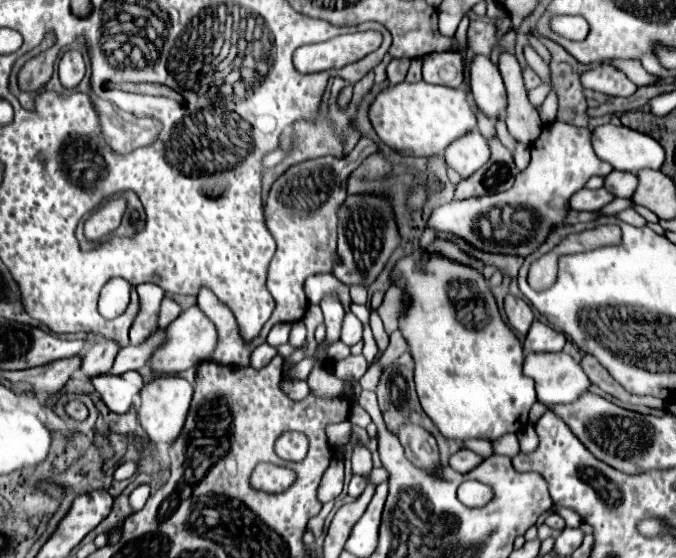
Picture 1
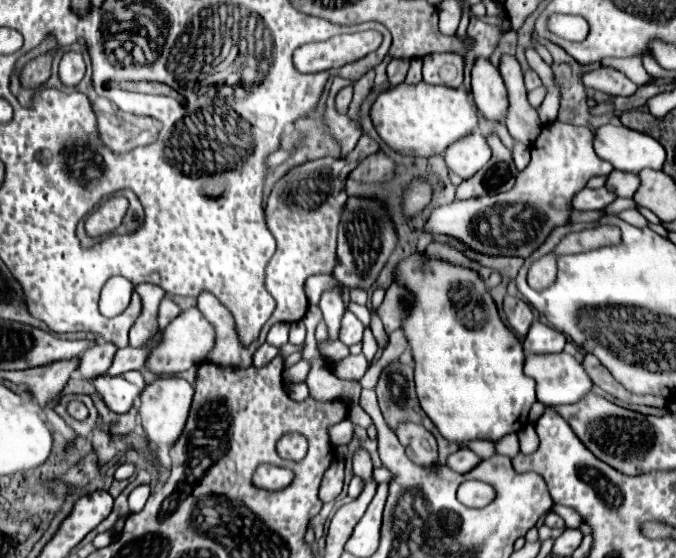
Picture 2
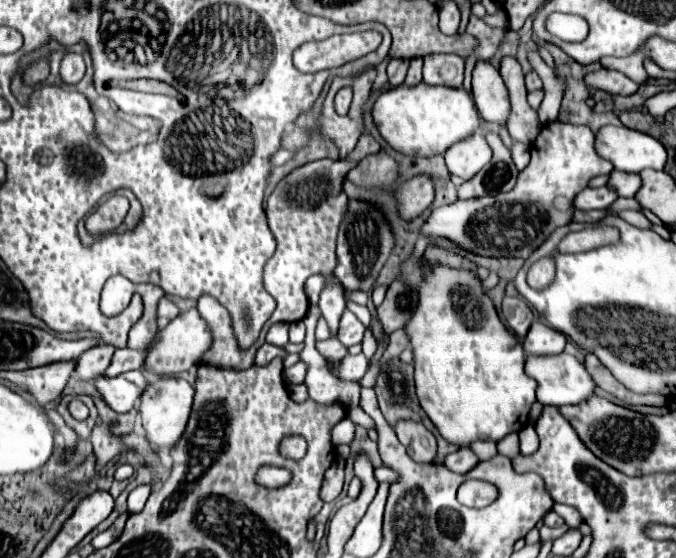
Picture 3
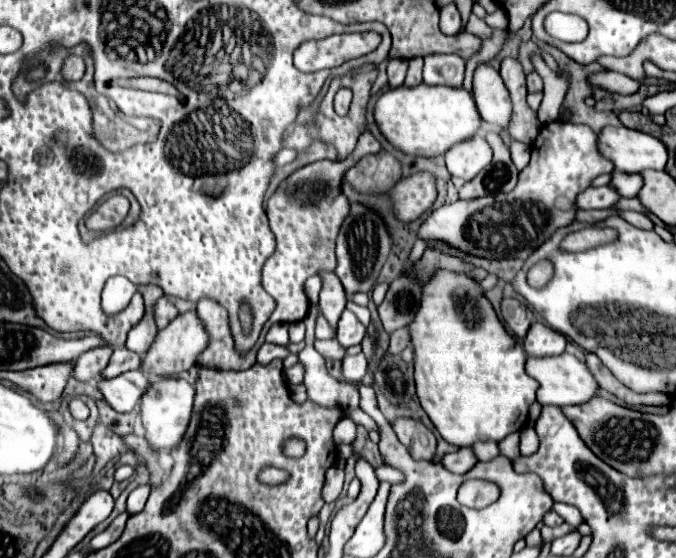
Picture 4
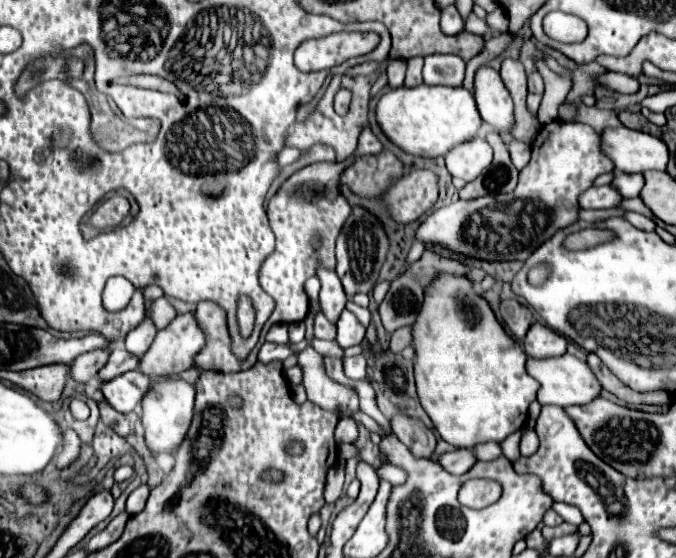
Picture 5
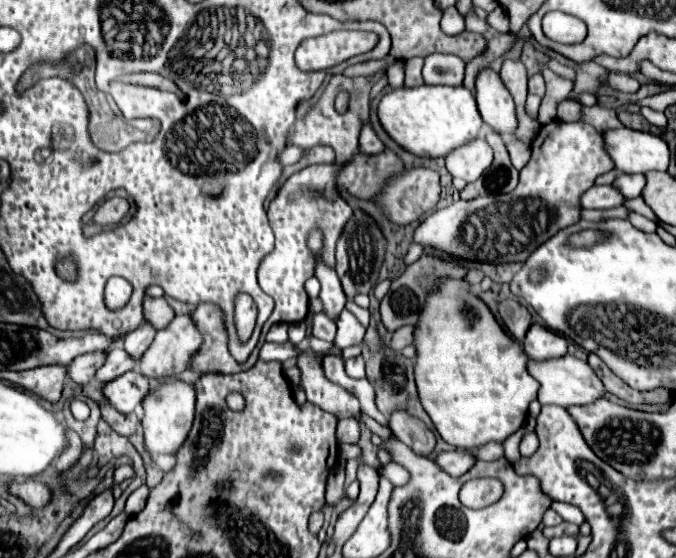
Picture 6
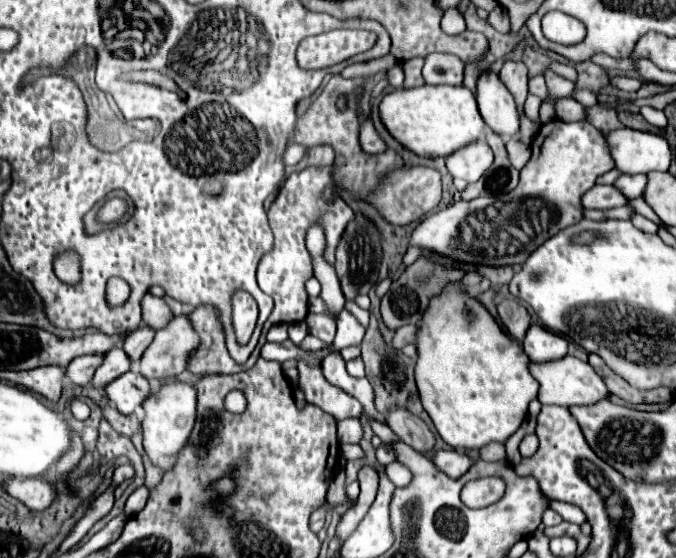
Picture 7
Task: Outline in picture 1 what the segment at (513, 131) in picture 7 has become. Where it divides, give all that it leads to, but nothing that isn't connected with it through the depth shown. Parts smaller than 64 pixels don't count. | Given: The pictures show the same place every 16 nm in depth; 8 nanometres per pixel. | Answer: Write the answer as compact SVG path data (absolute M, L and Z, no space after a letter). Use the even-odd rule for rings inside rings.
M476 56L470 68L470 86L476 106L490 120L502 120L508 106L506 88L498 68L486 56Z

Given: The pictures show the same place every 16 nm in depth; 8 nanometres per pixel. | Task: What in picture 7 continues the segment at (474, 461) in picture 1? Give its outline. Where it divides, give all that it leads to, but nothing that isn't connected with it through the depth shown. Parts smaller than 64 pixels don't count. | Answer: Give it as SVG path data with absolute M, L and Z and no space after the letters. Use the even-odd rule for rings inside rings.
M438 450L432 454L432 462L436 464L436 468L440 472L444 472L450 478L460 478L468 472L468 468L472 466L472 460L468 460L462 452L458 450Z

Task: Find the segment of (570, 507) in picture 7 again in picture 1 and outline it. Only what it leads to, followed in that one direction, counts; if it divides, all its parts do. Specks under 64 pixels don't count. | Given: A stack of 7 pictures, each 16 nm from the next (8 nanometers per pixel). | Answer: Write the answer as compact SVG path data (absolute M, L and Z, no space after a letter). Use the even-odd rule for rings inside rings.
M554 506L556 514L560 514L564 520L566 520L566 526L572 526L572 528L578 528L582 524L582 518L578 516L578 512L574 512L572 508L564 508L564 506Z

